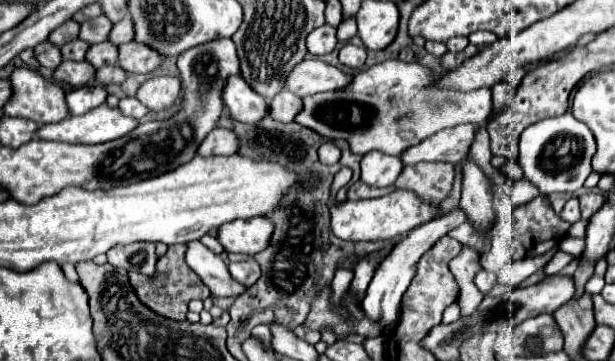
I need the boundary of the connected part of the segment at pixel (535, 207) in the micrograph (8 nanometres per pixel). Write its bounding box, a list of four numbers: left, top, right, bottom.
[514,195,571,249]

